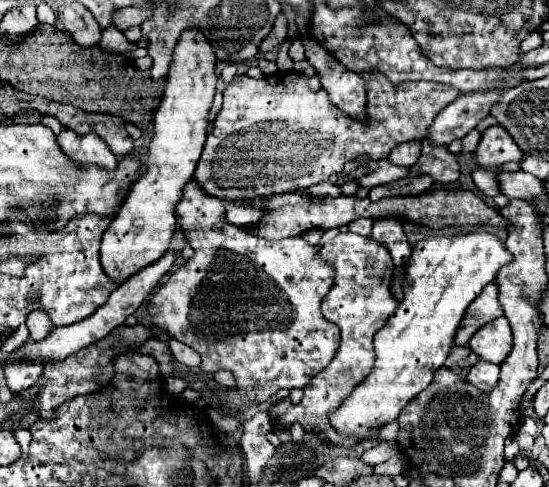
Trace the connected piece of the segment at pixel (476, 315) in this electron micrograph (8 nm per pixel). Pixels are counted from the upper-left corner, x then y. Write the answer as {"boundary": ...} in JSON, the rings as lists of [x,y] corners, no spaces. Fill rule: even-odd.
{"boundary":[[[492,281],[484,287],[484,291],[470,303],[466,309],[466,315],[460,323],[460,329],[456,333],[456,345],[468,345],[470,337],[488,321],[502,315],[502,307],[498,301],[498,283]]]}

